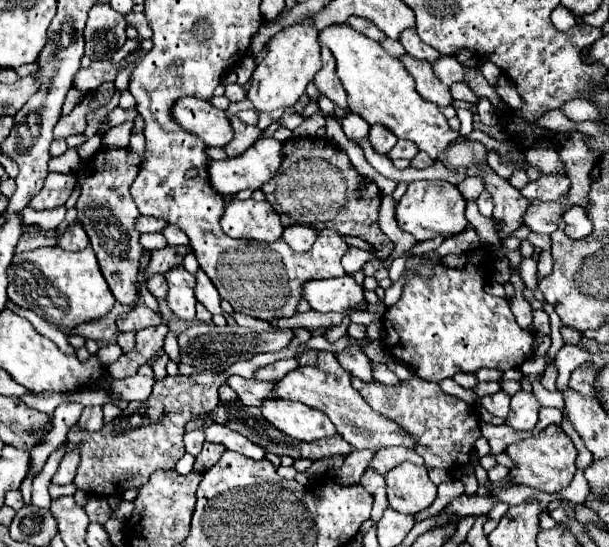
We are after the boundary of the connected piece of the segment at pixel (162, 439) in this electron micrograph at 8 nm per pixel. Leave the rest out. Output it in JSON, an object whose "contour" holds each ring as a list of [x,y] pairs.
{"contour":[[[313,335],[310,340],[301,346],[285,348],[279,352],[258,353],[249,360],[237,361],[223,373],[194,373],[194,375],[176,375],[176,377],[164,377],[158,379],[152,387],[152,393],[146,401],[132,401],[122,411],[120,417],[116,417],[110,423],[104,423],[100,431],[84,431],[78,425],[72,425],[62,449],[70,453],[74,447],[80,447],[80,465],[76,469],[74,485],[76,489],[92,495],[108,495],[120,493],[132,487],[144,485],[150,475],[158,469],[174,469],[178,459],[184,455],[184,433],[186,423],[192,419],[206,417],[216,405],[216,393],[218,387],[231,375],[239,375],[245,379],[254,378],[258,368],[265,367],[278,360],[295,358],[305,350],[325,350],[337,355],[346,351],[349,336],[345,335],[334,343],[329,343],[322,335]]]}

